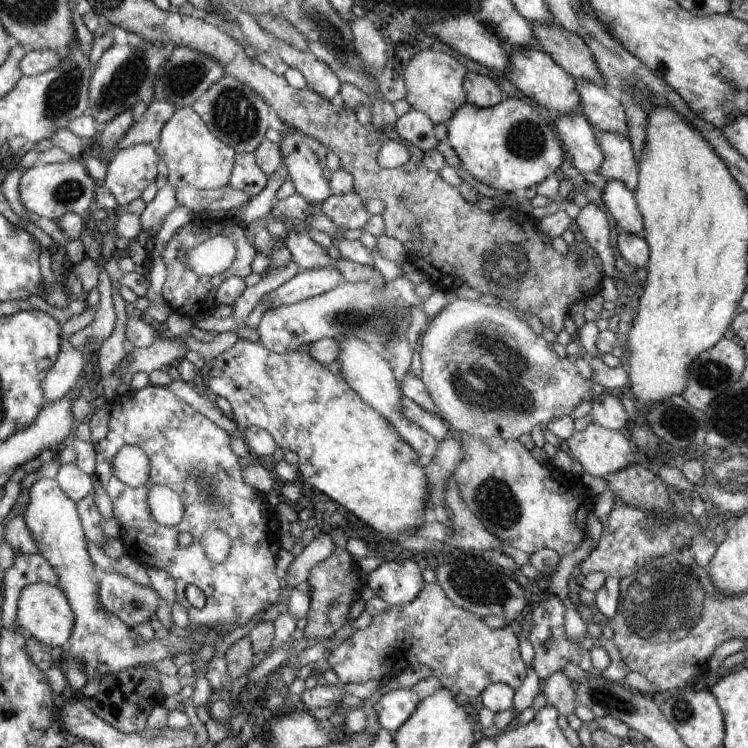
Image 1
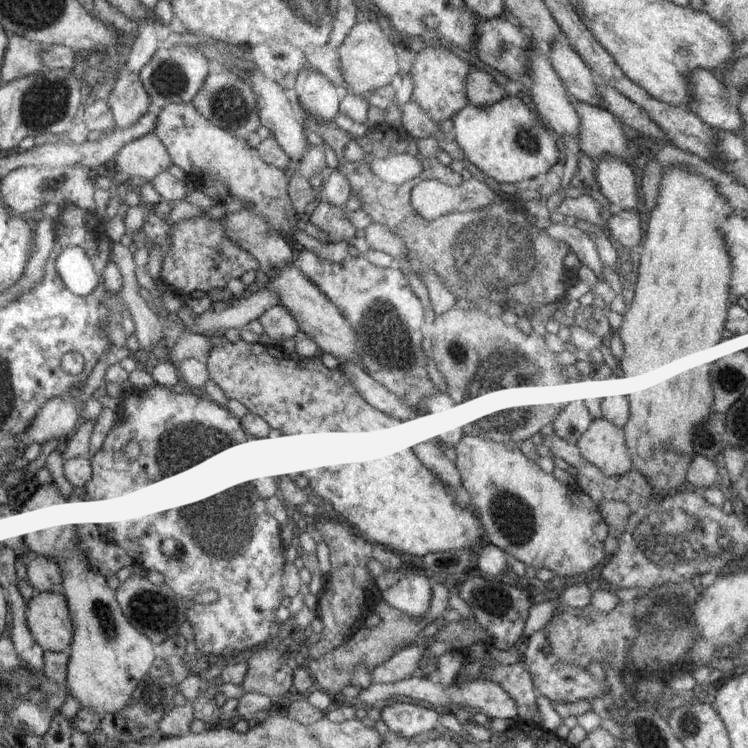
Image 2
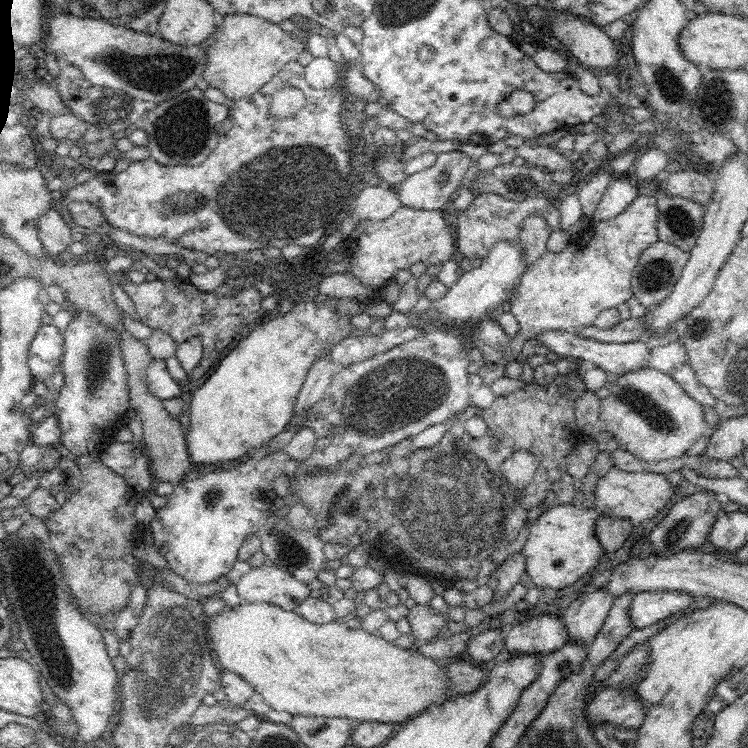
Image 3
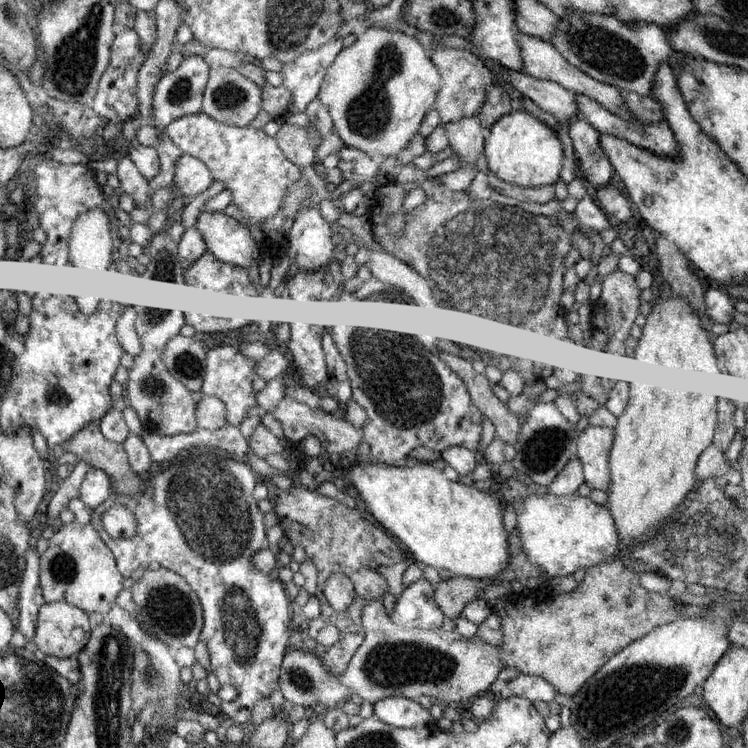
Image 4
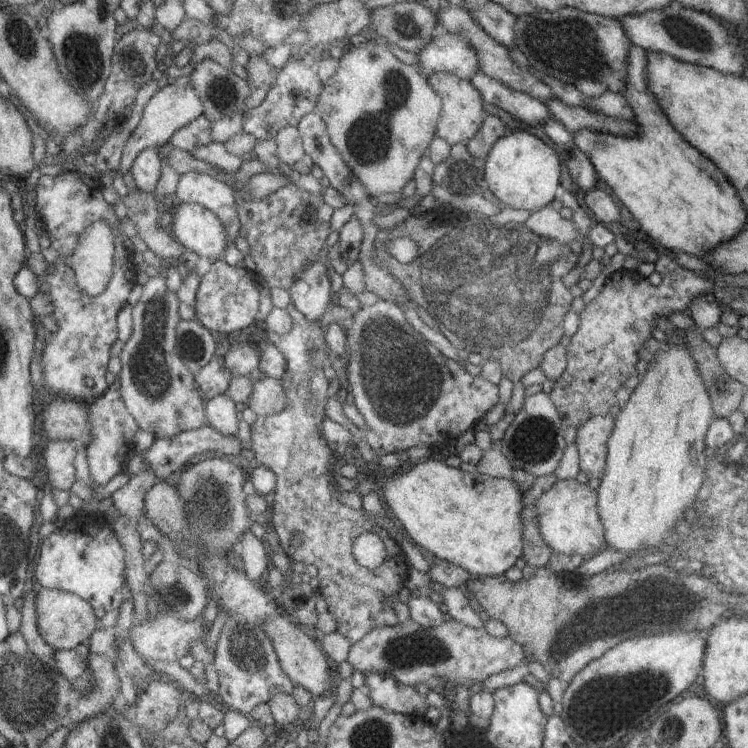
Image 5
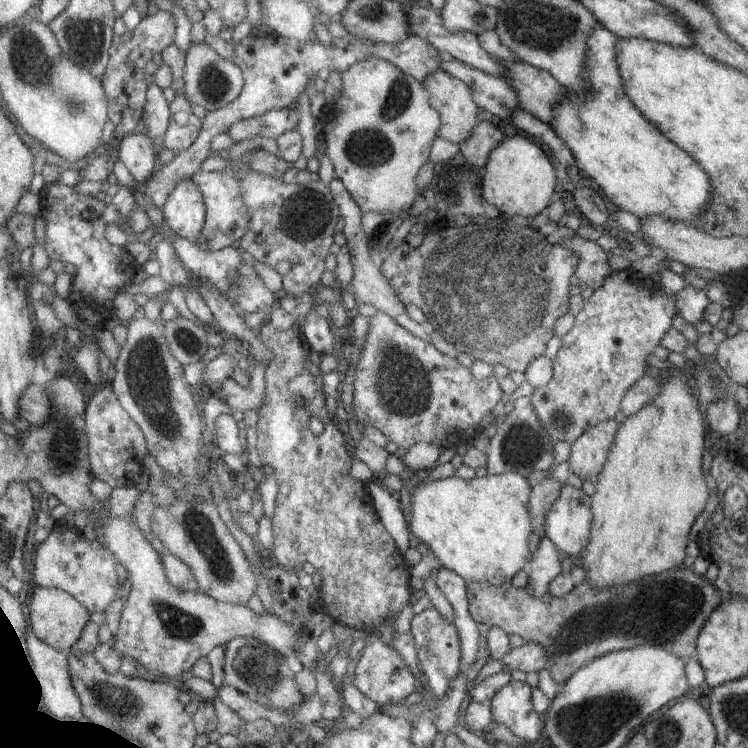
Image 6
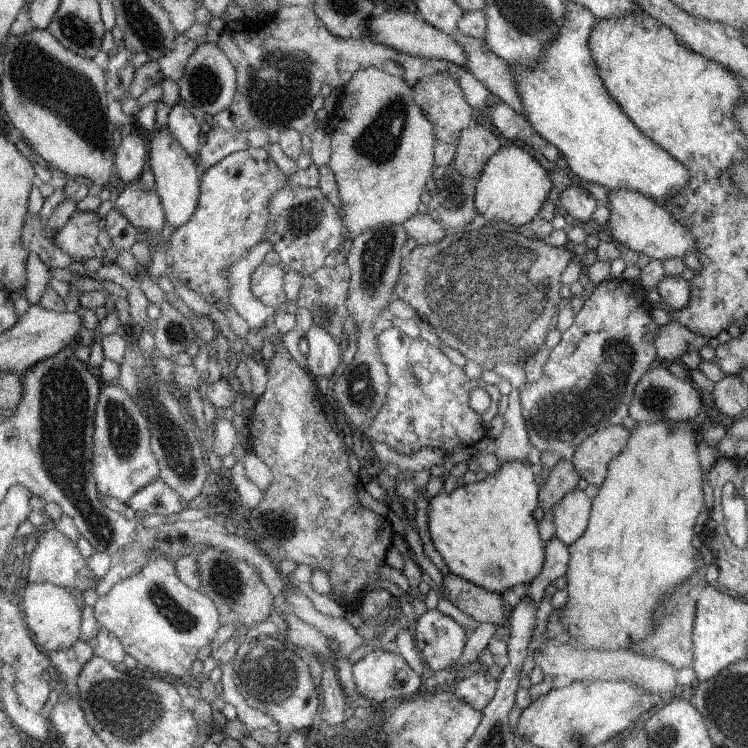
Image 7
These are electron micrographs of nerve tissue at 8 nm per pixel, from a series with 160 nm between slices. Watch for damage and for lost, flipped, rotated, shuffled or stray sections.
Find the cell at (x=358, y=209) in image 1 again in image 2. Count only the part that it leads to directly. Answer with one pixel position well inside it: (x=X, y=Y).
(x=331, y=221)

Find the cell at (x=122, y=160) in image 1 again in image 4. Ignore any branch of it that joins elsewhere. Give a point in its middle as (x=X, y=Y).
(x=193, y=178)

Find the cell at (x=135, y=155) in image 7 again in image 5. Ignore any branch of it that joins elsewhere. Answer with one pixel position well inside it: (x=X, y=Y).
(x=146, y=170)

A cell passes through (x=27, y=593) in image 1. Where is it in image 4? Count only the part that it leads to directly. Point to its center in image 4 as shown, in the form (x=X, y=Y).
(x=64, y=631)

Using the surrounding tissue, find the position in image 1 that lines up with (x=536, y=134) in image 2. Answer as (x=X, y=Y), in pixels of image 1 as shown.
(x=539, y=145)

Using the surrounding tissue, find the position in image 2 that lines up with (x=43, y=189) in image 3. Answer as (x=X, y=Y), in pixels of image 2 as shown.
(x=247, y=737)

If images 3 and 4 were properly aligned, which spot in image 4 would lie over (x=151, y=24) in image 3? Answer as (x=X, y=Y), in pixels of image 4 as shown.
(x=63, y=663)

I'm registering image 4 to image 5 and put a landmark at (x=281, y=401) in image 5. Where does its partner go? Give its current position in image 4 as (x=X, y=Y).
(x=280, y=407)

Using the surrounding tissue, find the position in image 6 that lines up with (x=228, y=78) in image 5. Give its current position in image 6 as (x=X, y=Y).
(x=228, y=78)

